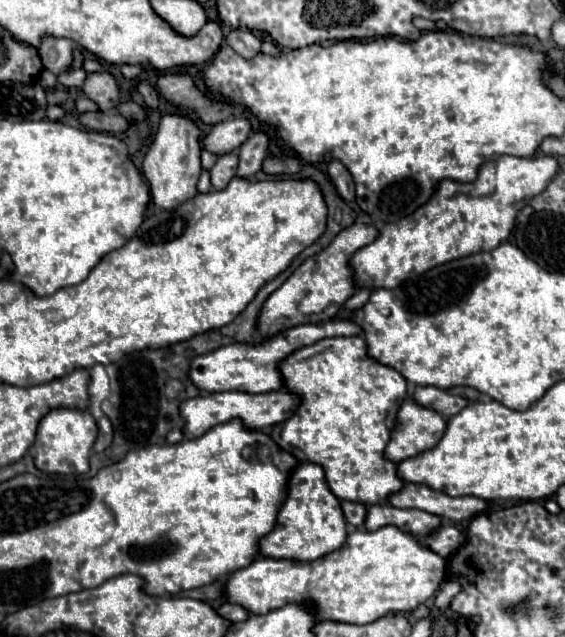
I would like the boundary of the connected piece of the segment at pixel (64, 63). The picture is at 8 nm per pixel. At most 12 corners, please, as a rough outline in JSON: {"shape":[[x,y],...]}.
{"shape":[[45,38],[39,46],[43,66],[53,74],[71,64],[65,38]]}

